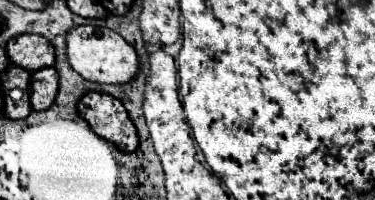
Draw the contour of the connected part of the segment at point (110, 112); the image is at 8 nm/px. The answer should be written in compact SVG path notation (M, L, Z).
M86 92L78 104L78 114L90 124L90 128L104 140L110 140L124 152L136 150L138 134L128 118L122 102L110 94Z

